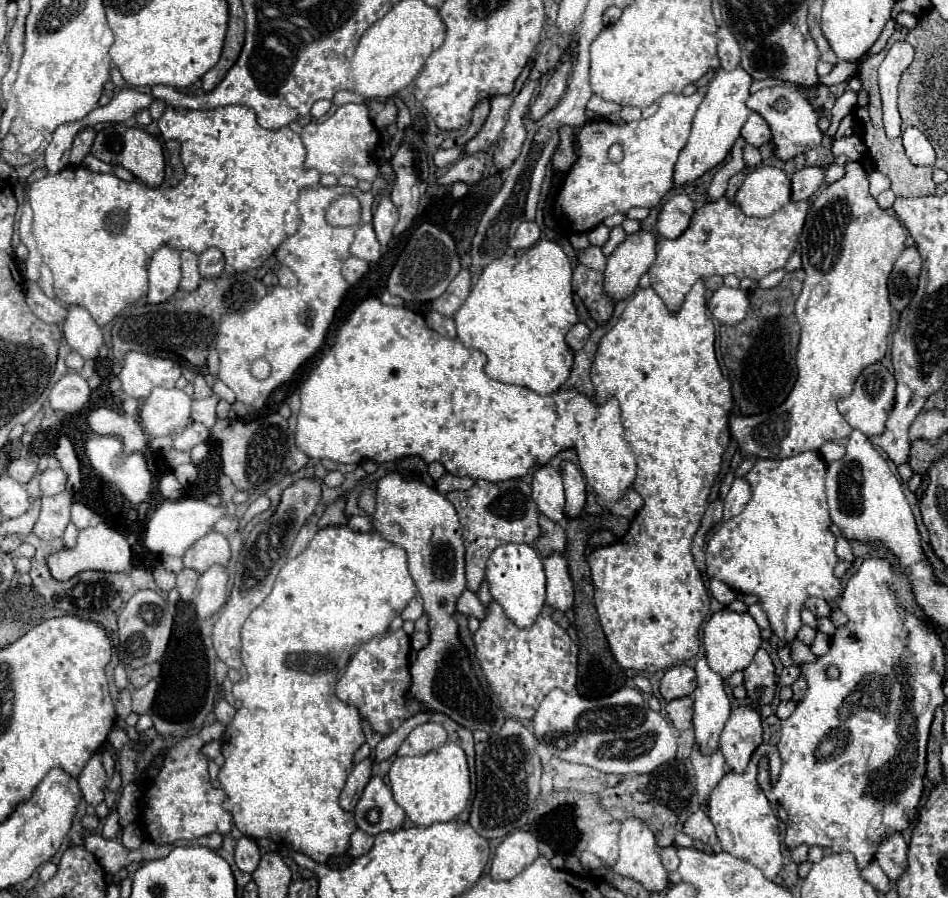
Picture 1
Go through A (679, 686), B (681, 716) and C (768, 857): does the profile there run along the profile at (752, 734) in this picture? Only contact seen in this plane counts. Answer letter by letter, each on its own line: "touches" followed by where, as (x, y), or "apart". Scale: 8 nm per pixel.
A: apart
B: apart
C: touches (748, 762)

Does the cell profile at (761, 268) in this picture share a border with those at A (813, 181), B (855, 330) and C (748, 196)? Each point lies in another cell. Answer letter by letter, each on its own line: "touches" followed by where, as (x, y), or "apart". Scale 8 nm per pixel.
A: touches (799, 201)
B: touches (803, 225)
C: touches (758, 217)

